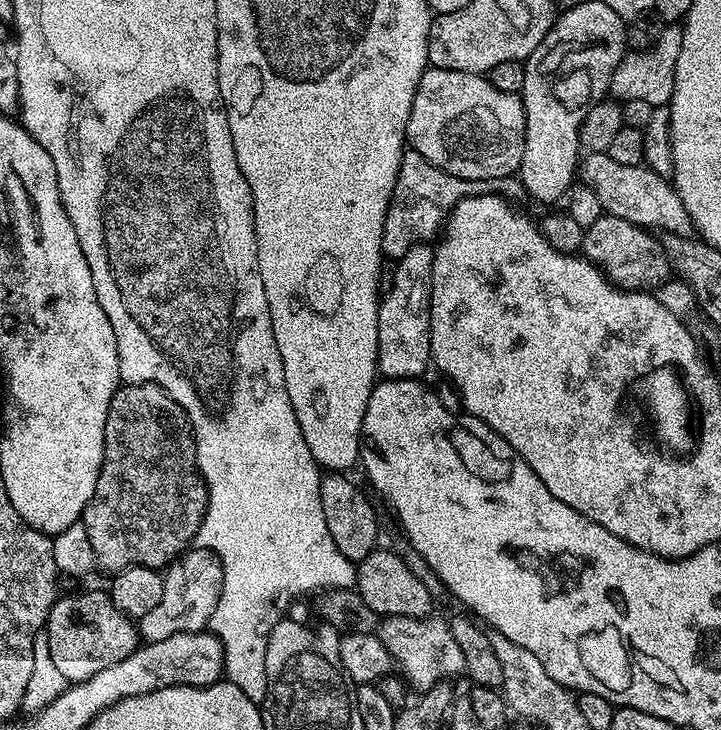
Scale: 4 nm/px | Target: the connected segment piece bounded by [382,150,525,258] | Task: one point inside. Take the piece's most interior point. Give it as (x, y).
(423, 196)

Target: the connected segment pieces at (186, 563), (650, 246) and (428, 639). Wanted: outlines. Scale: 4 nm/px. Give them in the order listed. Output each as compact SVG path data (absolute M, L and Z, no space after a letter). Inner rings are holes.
M199 546L185 551L164 572L162 602L158 602L150 614L139 617L139 639L144 642L162 642L162 638L174 638L174 634L205 631L211 625L212 615L220 601L223 581L224 571L220 557L215 553Z
M607 214L600 216L598 222L594 222L594 226L584 230L584 241L579 251L584 259L599 266L613 284L625 290L655 290L674 276L672 264L664 253L659 237L647 228L639 228L634 222L626 222L626 218Z
M435 615L426 616L423 620L386 616L378 624L380 641L392 656L393 665L413 689L427 690L436 684L455 681L455 676L465 675L462 650L458 650L458 642L454 642L449 621L436 619Z

